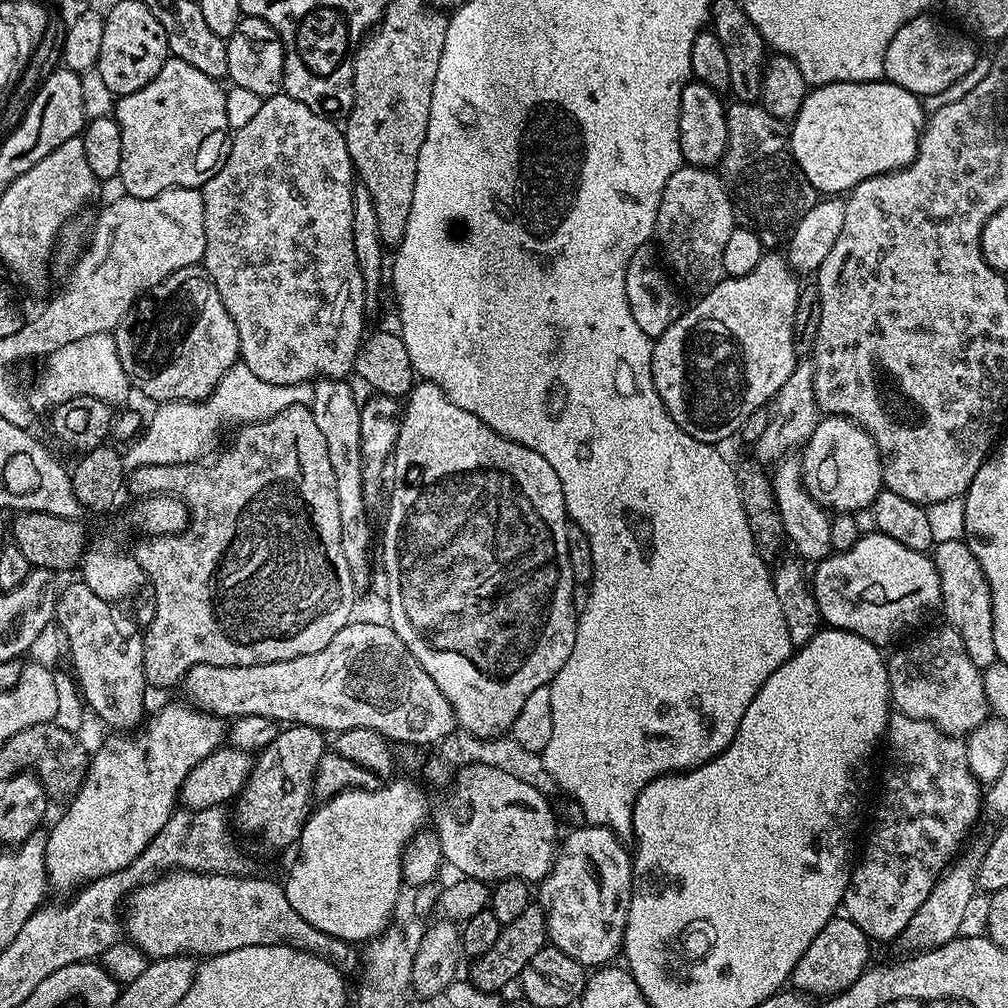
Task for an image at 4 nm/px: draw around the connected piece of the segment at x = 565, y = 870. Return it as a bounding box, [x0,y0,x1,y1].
[538,826,633,970]

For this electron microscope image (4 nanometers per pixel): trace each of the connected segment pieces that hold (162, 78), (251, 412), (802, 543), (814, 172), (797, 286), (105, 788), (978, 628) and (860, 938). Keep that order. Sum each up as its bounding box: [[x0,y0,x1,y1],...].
[[114,58,230,198],[123,362,312,469],[770,454,833,562],[790,78,926,193],[652,250,802,445],[46,703,225,894],[930,539,997,670],[791,915,870,998]]

